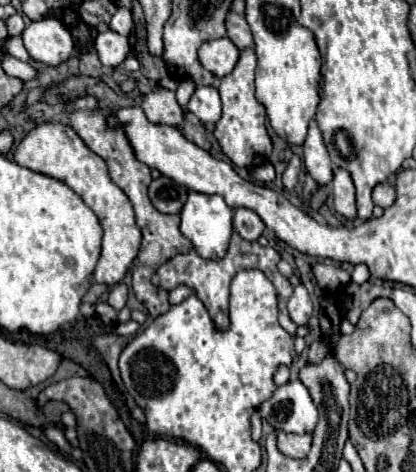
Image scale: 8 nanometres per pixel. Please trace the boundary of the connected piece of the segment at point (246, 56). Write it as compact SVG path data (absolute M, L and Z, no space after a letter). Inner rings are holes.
M244 50L240 54L236 68L222 78L218 88L222 96L222 116L214 126L214 138L218 140L222 152L240 168L254 168L272 152L272 140L266 130L266 108L256 100L254 70L256 70L254 50Z

